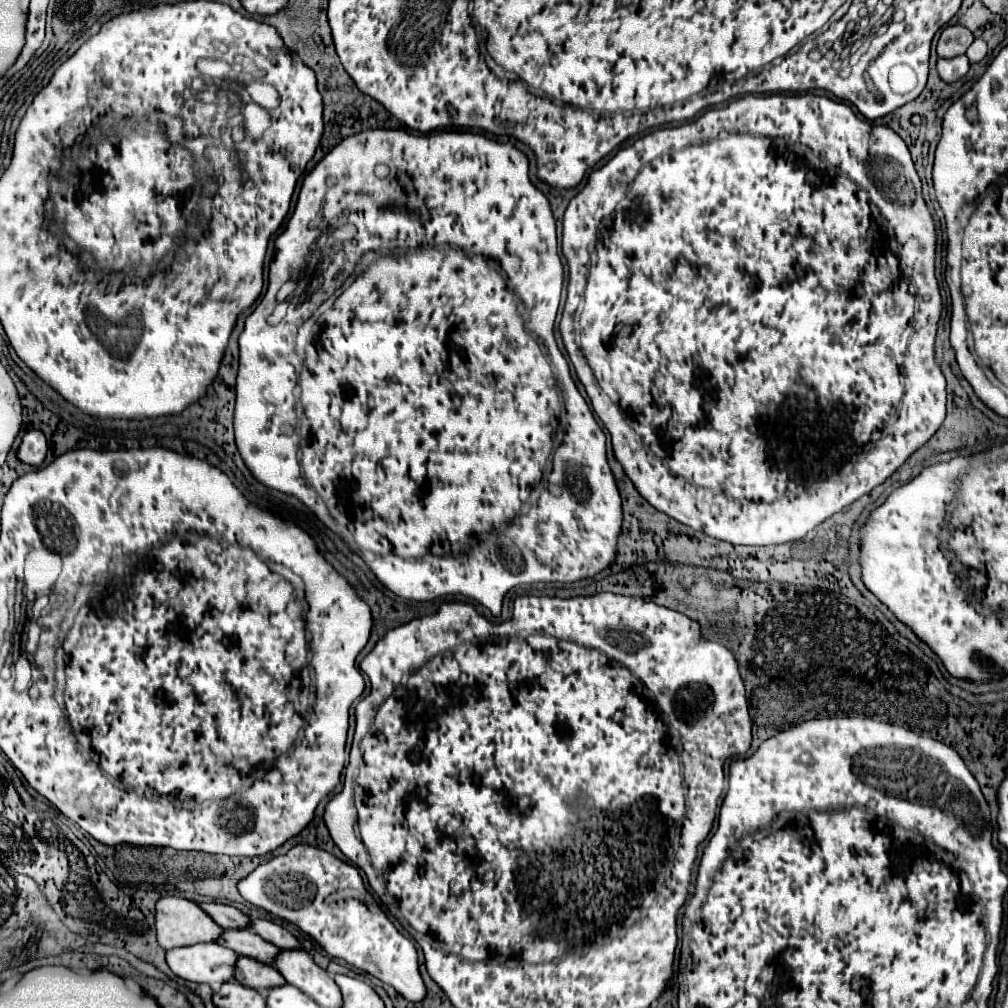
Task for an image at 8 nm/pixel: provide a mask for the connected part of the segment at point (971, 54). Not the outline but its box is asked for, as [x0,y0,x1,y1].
[966,39,988,63]

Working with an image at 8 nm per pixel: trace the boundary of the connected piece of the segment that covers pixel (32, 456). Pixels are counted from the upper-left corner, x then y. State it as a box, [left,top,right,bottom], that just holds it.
[18,431,46,465]

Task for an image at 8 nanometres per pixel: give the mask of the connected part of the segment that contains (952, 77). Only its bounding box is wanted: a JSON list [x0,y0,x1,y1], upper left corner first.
[938,55,970,83]

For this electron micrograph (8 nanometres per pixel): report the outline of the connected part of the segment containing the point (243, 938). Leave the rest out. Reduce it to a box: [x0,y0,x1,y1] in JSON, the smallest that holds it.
[218,929,282,965]

